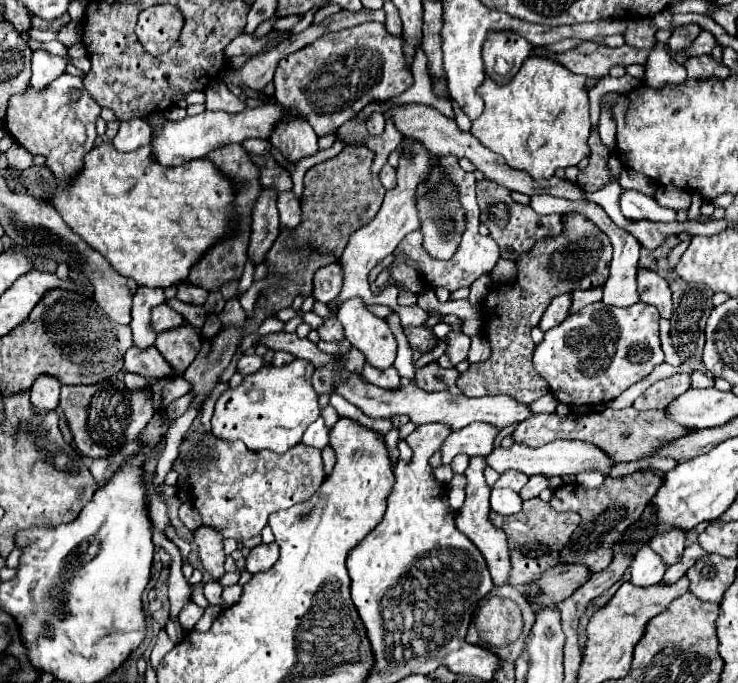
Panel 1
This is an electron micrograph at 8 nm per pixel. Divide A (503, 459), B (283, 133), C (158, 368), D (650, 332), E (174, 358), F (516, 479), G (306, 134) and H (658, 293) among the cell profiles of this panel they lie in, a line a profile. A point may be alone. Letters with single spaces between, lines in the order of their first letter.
A
B G
C
D
E
F
H

